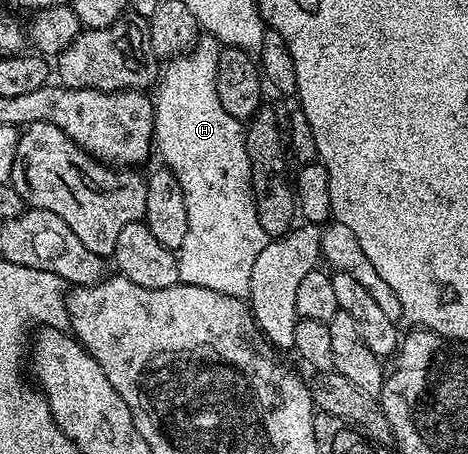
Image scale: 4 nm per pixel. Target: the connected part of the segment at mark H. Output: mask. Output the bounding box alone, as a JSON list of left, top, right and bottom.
[153,37,269,300]

